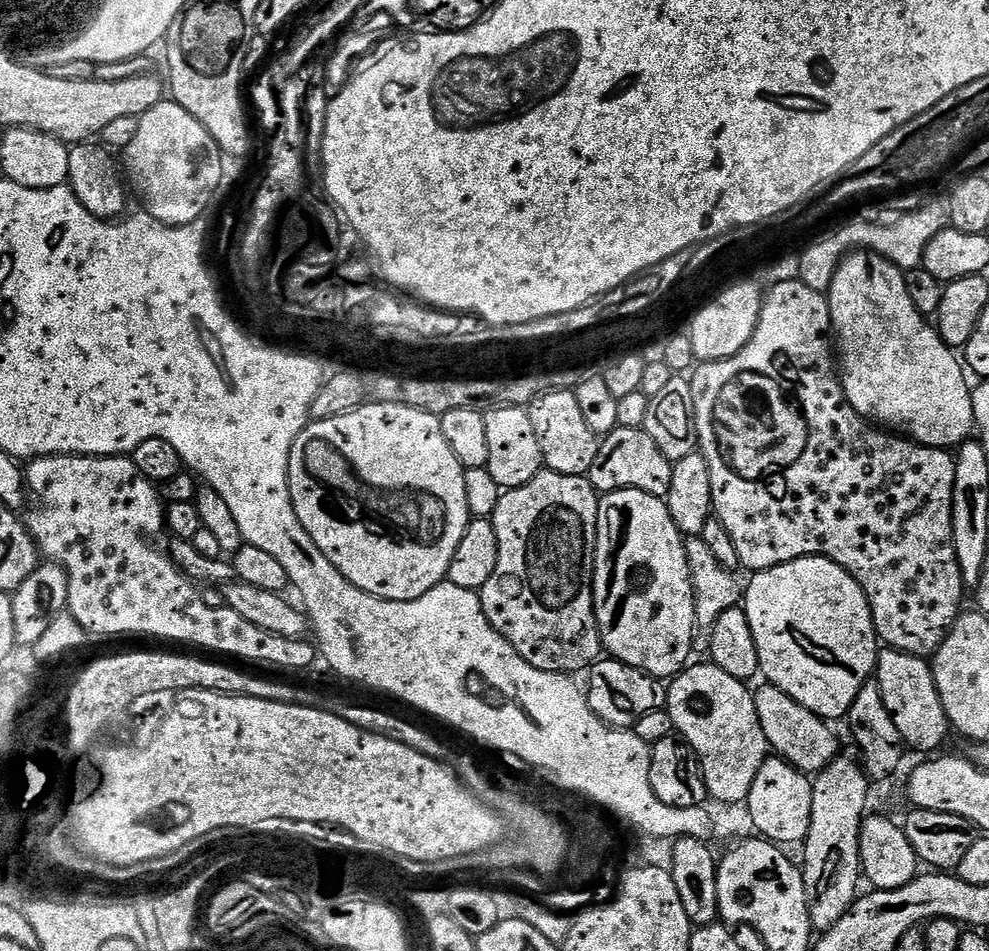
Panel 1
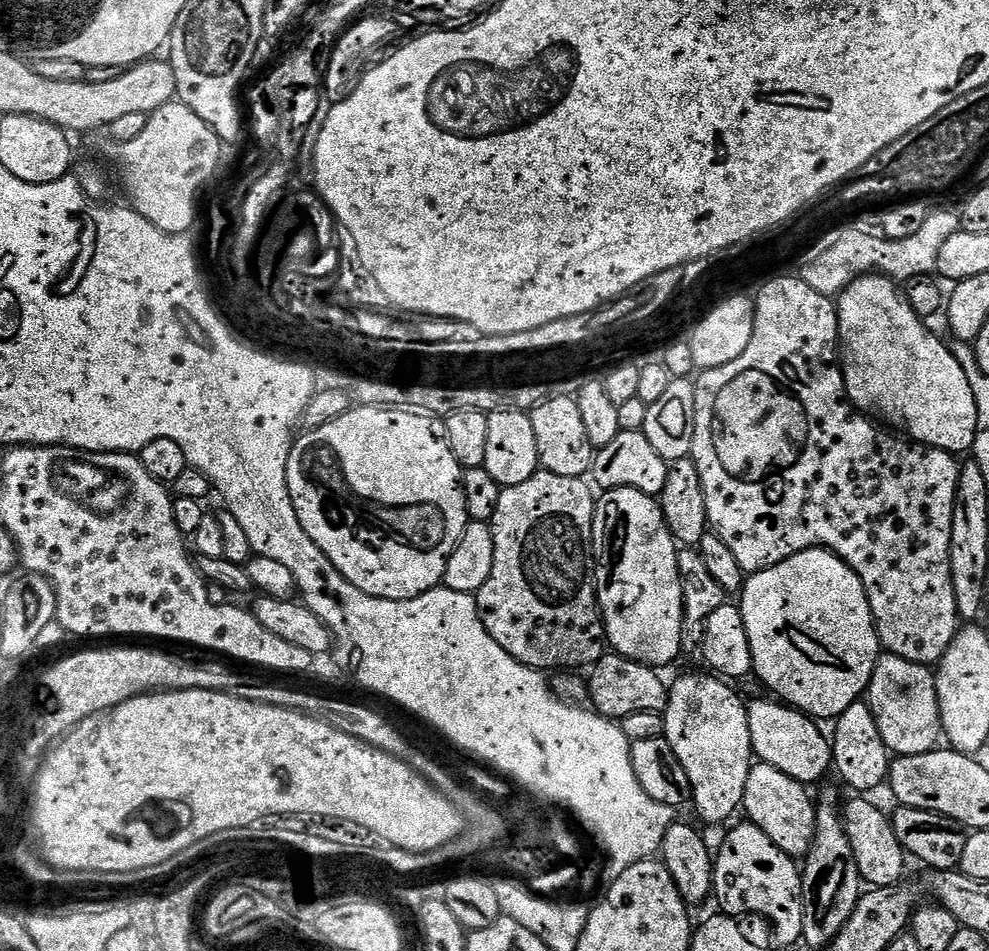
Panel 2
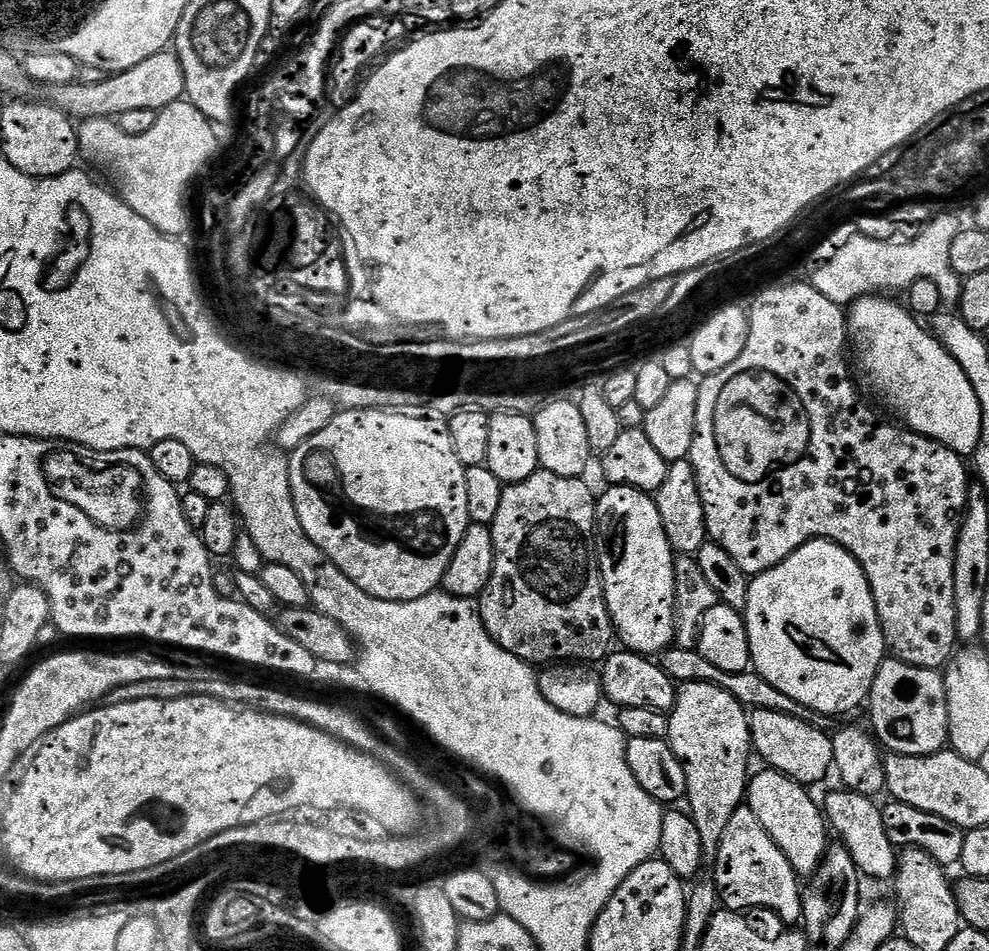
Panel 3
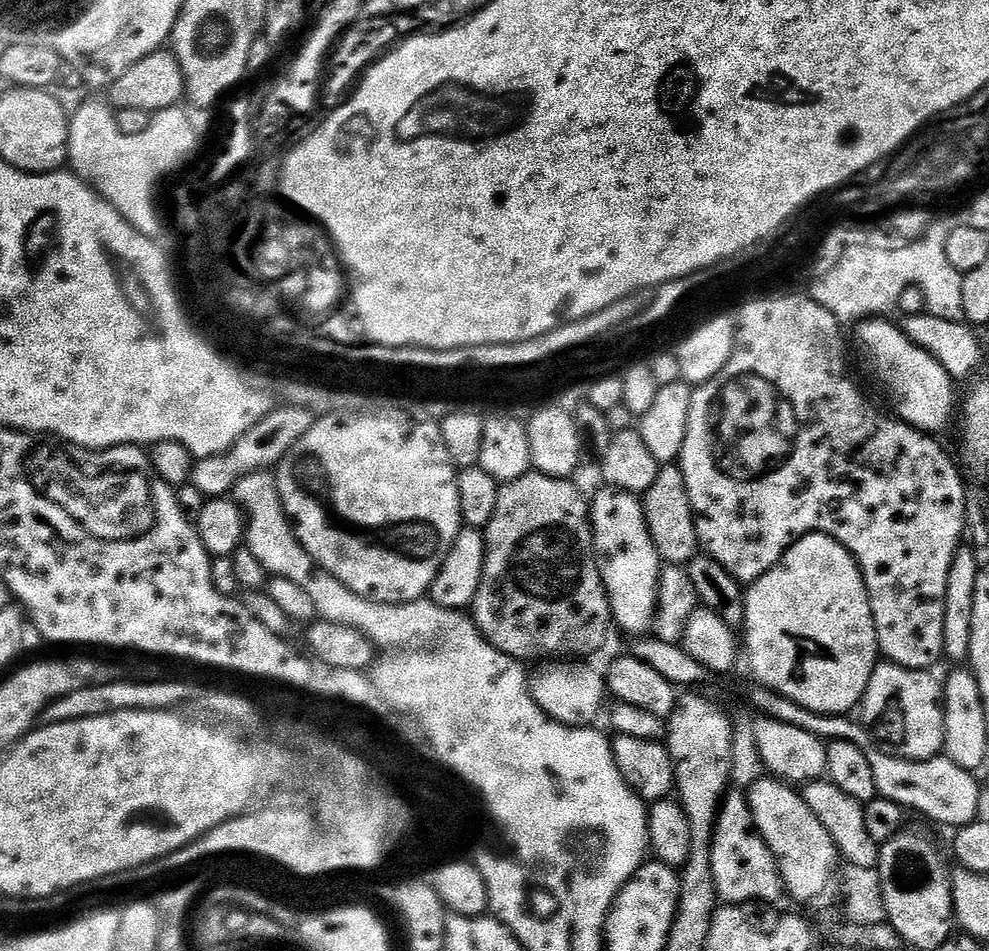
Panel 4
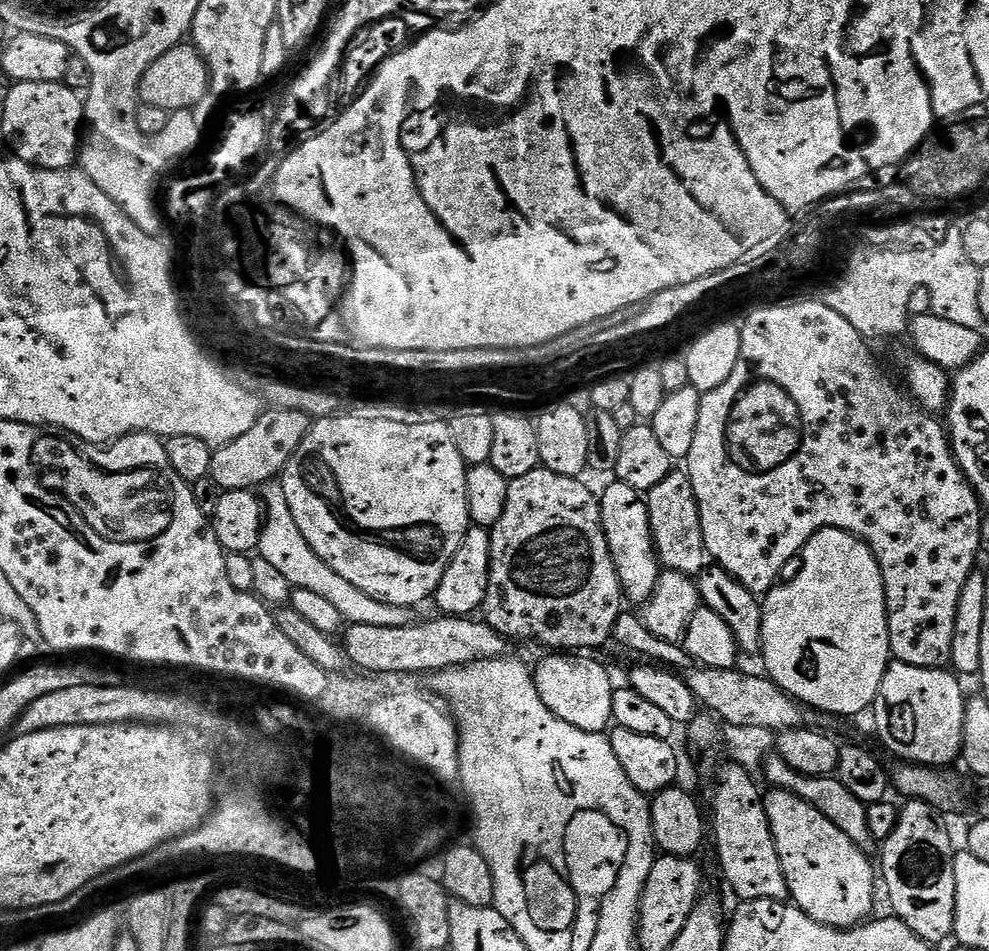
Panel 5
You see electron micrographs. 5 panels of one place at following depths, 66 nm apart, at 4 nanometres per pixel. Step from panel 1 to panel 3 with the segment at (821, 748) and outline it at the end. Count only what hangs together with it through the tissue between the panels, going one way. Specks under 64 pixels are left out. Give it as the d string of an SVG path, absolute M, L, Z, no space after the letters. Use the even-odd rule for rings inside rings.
M760 708L749 715L748 722L755 755L760 755L771 771L796 780L801 786L813 786L819 780L826 779L828 771L833 771L832 737L825 729L816 728L790 714Z

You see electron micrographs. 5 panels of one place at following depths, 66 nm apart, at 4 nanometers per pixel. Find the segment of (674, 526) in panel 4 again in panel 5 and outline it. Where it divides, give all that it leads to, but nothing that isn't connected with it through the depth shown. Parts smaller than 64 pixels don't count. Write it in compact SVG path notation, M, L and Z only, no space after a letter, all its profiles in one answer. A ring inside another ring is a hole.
M673 470L658 486L646 493L648 517L652 527L652 542L656 545L656 555L669 572L681 572L696 578L709 567L708 547L702 534L700 507L694 494L692 479L687 471Z

